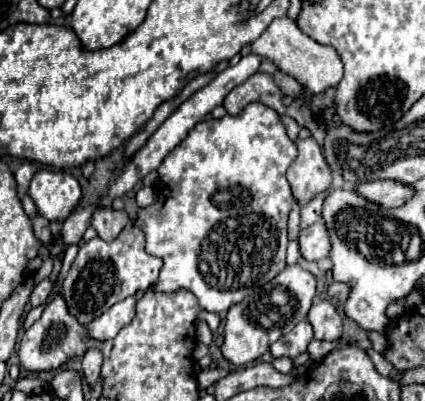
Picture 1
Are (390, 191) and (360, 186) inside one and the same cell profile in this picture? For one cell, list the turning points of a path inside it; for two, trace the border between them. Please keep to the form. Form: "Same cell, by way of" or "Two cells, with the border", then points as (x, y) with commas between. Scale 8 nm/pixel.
Same cell, by way of (375, 191)

